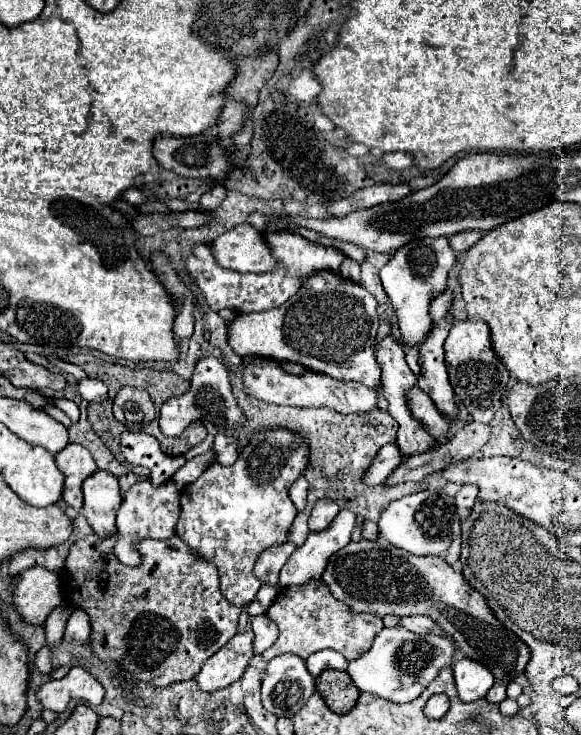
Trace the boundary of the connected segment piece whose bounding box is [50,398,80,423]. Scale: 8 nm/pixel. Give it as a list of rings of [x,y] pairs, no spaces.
[[[50,398],[50,400],[54,403],[55,407],[62,410],[70,418],[72,423],[76,423],[79,420],[80,410],[76,403],[66,399]]]

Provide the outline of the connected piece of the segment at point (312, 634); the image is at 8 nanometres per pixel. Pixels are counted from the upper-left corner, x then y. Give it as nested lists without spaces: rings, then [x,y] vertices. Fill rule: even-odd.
[[[323,580],[309,582],[305,586],[287,586],[281,588],[273,606],[267,610],[267,616],[279,626],[277,642],[263,652],[263,660],[271,660],[277,654],[297,654],[303,660],[323,648],[331,648],[343,654],[347,660],[361,656],[373,644],[373,636],[381,632],[383,622],[373,614],[357,614],[345,602],[339,602],[329,592],[329,586]]]

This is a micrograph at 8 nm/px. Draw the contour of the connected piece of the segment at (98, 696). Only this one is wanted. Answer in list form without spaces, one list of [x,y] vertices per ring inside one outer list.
[[[73,666],[65,678],[45,682],[37,688],[37,698],[45,710],[63,712],[69,700],[85,700],[89,706],[97,706],[103,700],[103,686],[83,668]]]

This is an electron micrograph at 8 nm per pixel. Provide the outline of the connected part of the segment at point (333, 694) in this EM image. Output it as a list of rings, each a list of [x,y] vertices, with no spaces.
[[[325,670],[317,676],[317,692],[323,696],[327,706],[339,714],[349,712],[357,698],[359,698],[359,688],[353,684],[351,676],[341,670]]]

